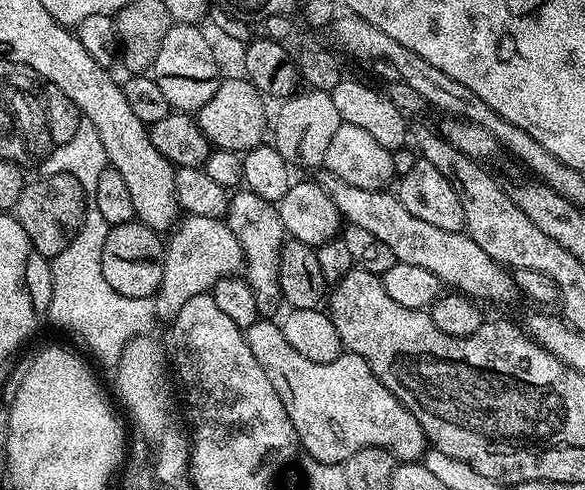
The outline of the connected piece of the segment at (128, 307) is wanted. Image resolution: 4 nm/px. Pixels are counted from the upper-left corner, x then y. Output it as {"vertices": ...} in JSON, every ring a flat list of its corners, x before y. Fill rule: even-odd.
{"vertices":[[87,205,84,220,78,235,56,257,49,259,50,264,50,308,49,321,54,321,62,330,75,334,104,365,113,367,122,359,122,353,134,338,151,333,156,315,154,298,125,298,104,280,102,257,104,240,110,231,108,220,100,208]]}

